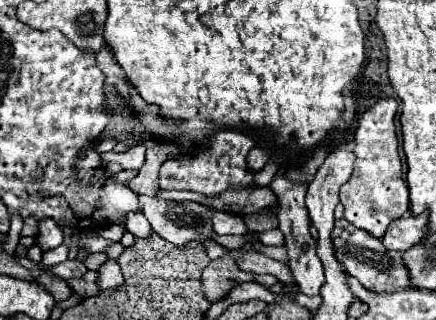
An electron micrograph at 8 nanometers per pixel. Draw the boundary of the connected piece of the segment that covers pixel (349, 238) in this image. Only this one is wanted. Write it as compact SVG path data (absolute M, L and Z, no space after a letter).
M345 218L335 220L335 226L331 230L331 240L335 248L335 256L343 264L343 268L355 276L367 290L371 292L397 292L403 288L409 288L409 276L407 268L401 260L399 252L389 252L381 240L371 238L367 232L355 228Z

